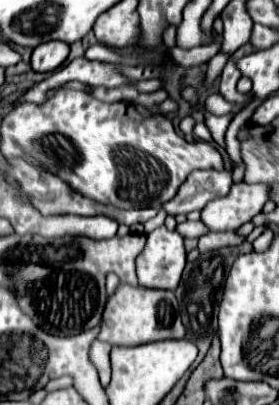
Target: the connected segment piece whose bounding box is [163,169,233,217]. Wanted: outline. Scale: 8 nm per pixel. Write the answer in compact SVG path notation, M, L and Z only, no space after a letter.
M191 171L191 175L181 183L177 195L163 203L167 215L187 215L191 211L201 211L211 199L227 195L231 189L231 173L229 171Z

